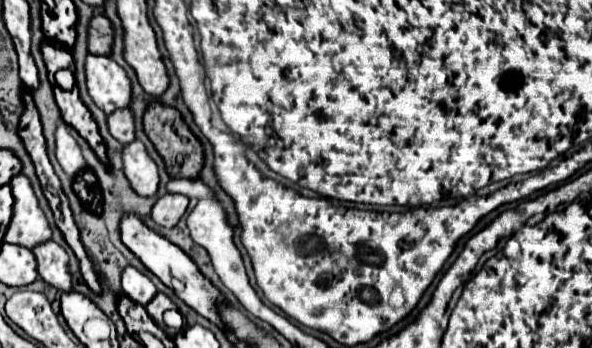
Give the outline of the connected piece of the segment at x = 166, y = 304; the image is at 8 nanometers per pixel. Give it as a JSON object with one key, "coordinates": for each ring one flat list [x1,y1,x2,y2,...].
{"coordinates":[[158,292,148,304,146,304,146,310,148,310,148,314,154,318,154,322,160,326,160,328,166,328,164,326,164,312,166,310,174,310,176,306,174,306,174,302,166,296,166,294,162,294,162,292]]}

